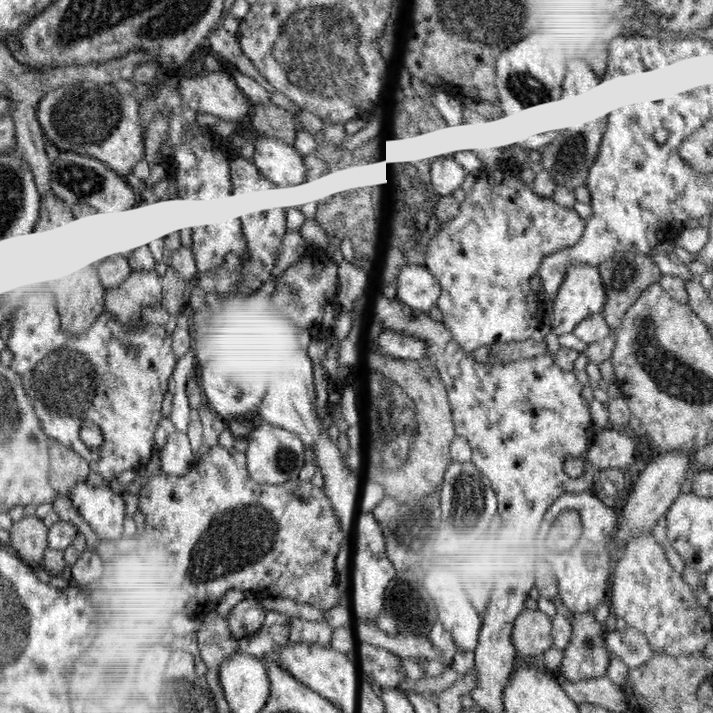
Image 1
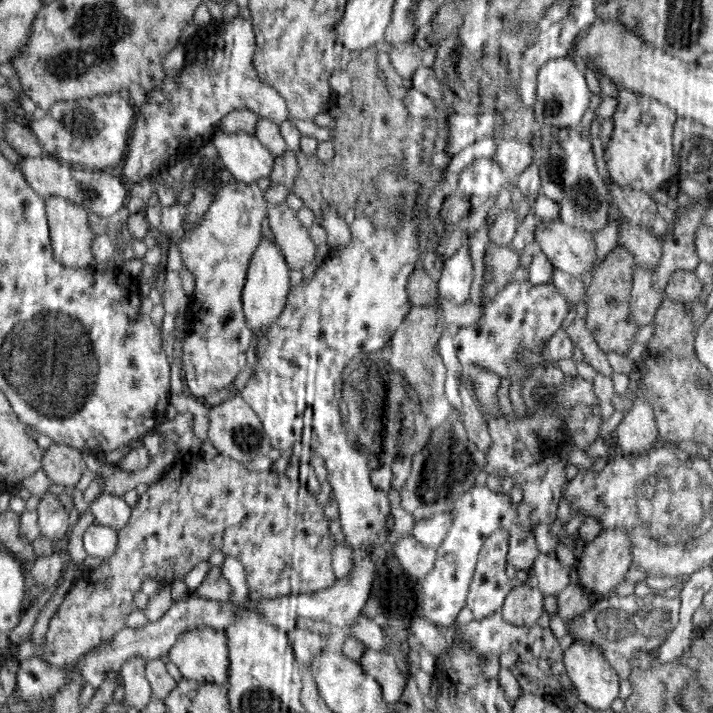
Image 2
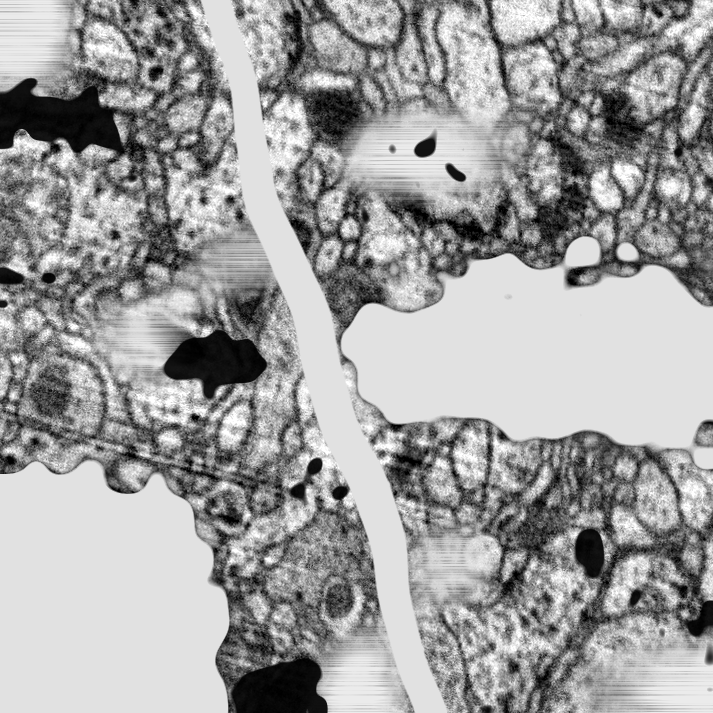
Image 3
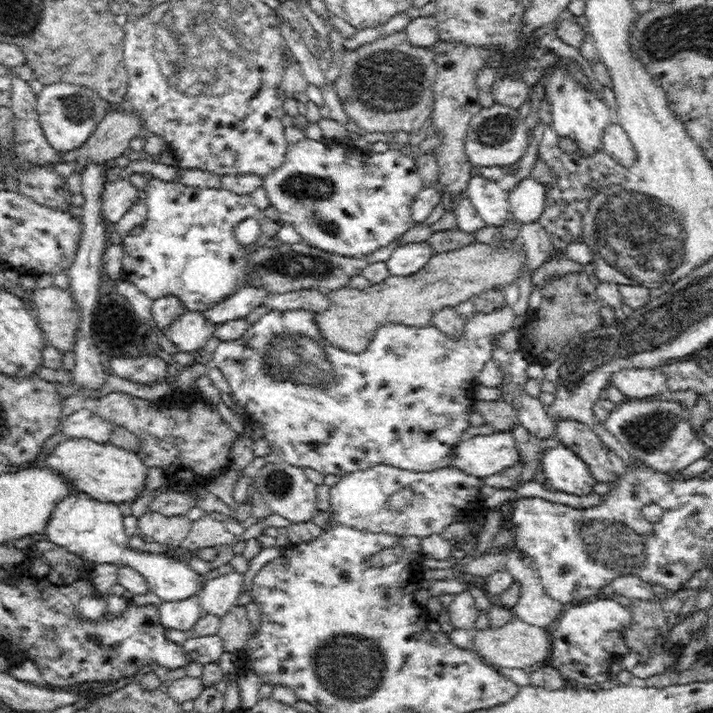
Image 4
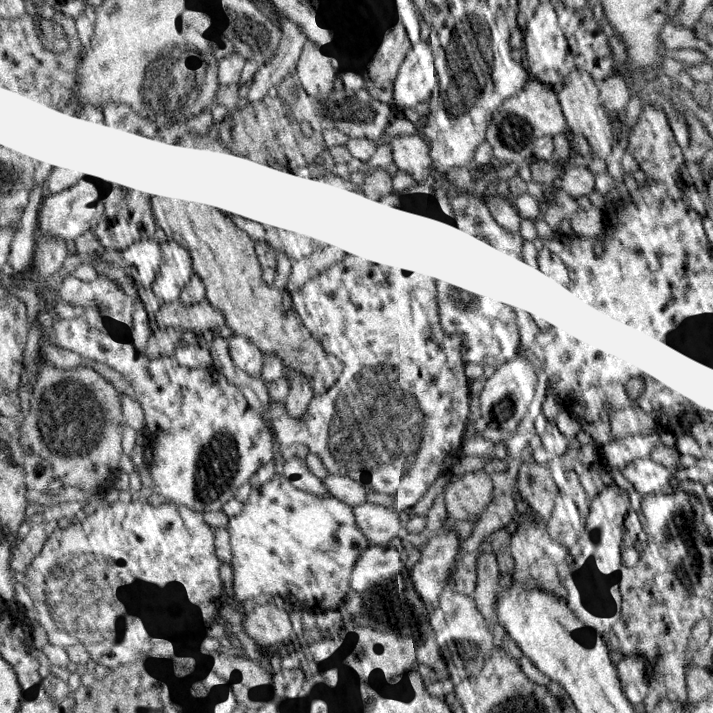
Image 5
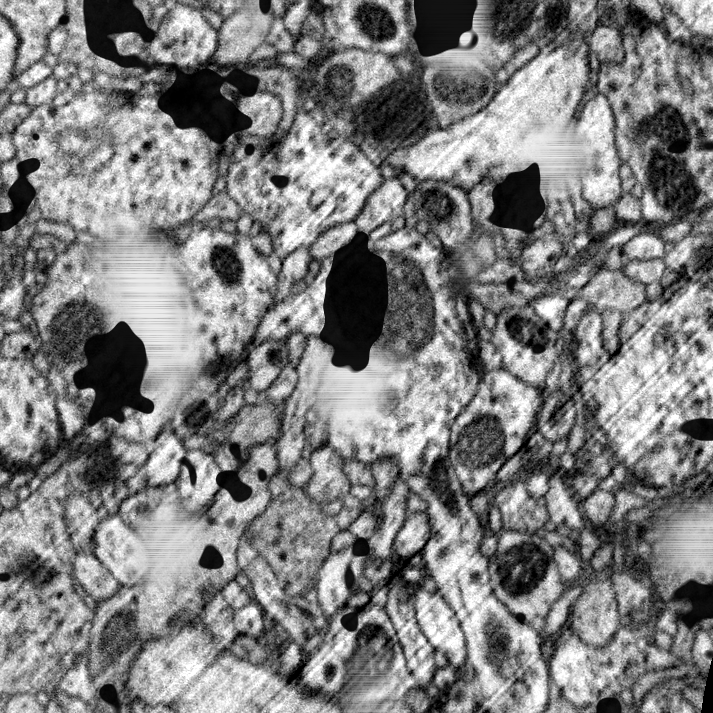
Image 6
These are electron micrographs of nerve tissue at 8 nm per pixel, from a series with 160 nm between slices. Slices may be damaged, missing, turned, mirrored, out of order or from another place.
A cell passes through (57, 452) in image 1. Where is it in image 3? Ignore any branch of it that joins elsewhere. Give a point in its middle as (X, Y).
(655, 239)

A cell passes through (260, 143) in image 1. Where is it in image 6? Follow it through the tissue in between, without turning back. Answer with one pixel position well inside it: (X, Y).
(438, 623)

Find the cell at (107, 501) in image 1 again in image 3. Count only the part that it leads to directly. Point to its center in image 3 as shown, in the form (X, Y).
(602, 190)

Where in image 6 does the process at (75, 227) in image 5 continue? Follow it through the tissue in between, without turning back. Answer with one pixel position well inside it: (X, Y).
(124, 552)

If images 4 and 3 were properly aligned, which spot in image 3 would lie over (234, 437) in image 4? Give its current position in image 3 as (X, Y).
(458, 231)

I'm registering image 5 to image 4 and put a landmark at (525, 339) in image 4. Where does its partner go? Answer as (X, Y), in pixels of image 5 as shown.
(300, 164)

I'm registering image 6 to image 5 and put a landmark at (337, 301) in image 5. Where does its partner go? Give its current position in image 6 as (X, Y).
(355, 428)

